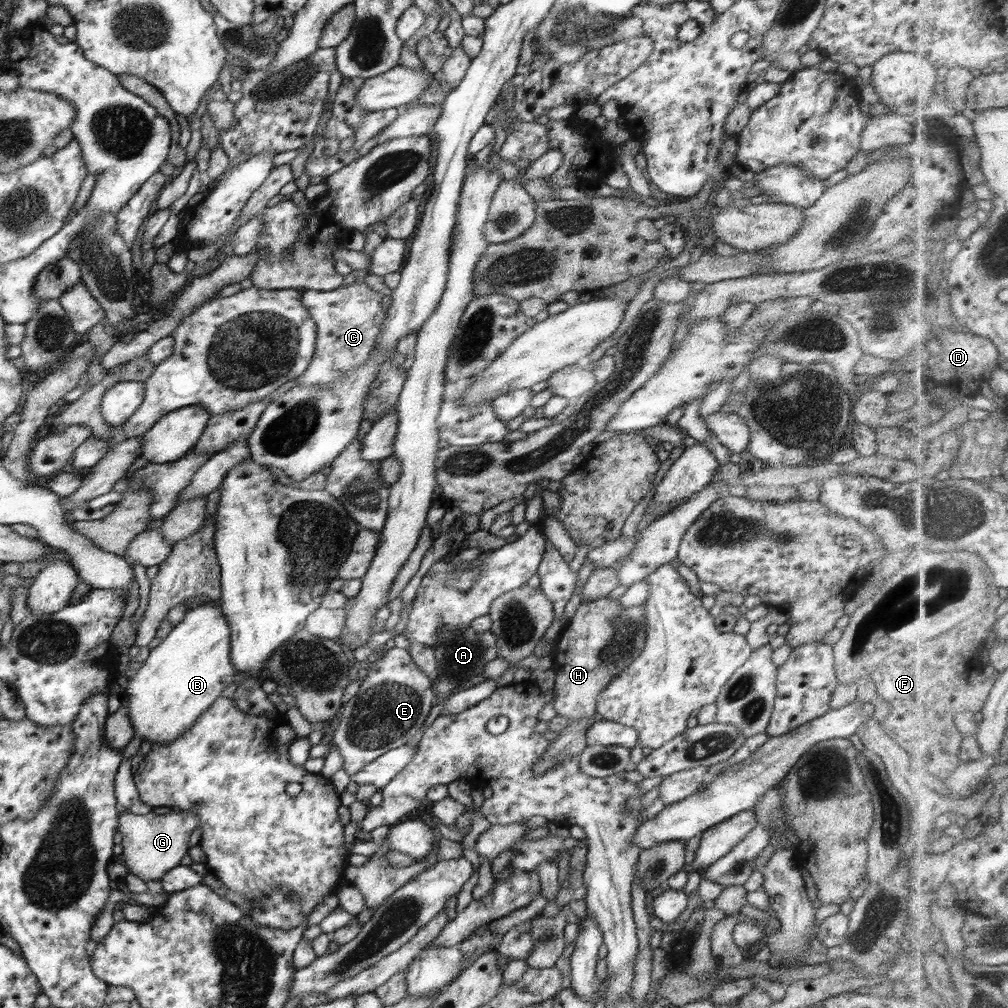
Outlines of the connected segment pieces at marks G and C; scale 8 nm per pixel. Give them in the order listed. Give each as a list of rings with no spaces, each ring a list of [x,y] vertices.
[[[120,807],[120,820],[118,828],[122,834],[124,864],[127,870],[143,878],[147,882],[148,891],[152,894],[164,892],[161,880],[163,876],[176,866],[180,865],[180,860],[186,856],[189,846],[188,841],[192,831],[196,831],[199,823],[196,814],[192,811],[182,810],[182,812],[168,812],[168,814],[132,814],[127,809],[122,811]]]
[[[360,280],[336,290],[301,291],[302,304],[317,327],[317,336],[314,356],[308,368],[299,376],[298,385],[331,387],[346,371],[368,360],[372,349],[378,348],[377,338],[387,317],[387,307],[382,307],[382,297],[381,293]]]

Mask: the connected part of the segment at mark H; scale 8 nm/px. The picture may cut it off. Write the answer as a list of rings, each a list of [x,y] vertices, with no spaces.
[[[606,595],[597,599],[584,599],[580,603],[580,608],[576,610],[575,616],[566,623],[565,627],[556,638],[555,647],[550,653],[553,660],[553,668],[556,678],[552,694],[552,705],[556,709],[555,713],[570,720],[570,727],[560,731],[559,737],[550,741],[548,751],[542,755],[542,759],[533,766],[535,773],[543,773],[550,767],[555,767],[558,762],[566,758],[578,757],[586,749],[586,732],[593,724],[596,712],[596,703],[602,690],[608,687],[612,678],[620,675],[620,672],[628,669],[630,663],[640,656],[645,645],[645,606],[621,607],[616,599]]]

